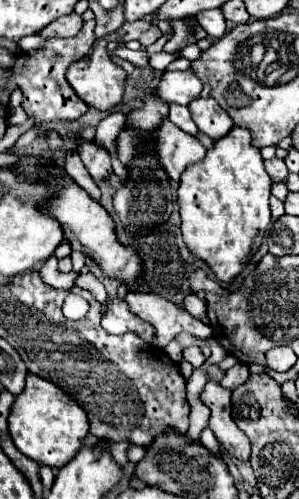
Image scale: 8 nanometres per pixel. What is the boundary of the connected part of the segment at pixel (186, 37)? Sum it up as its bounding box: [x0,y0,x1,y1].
[163,21,197,52]

